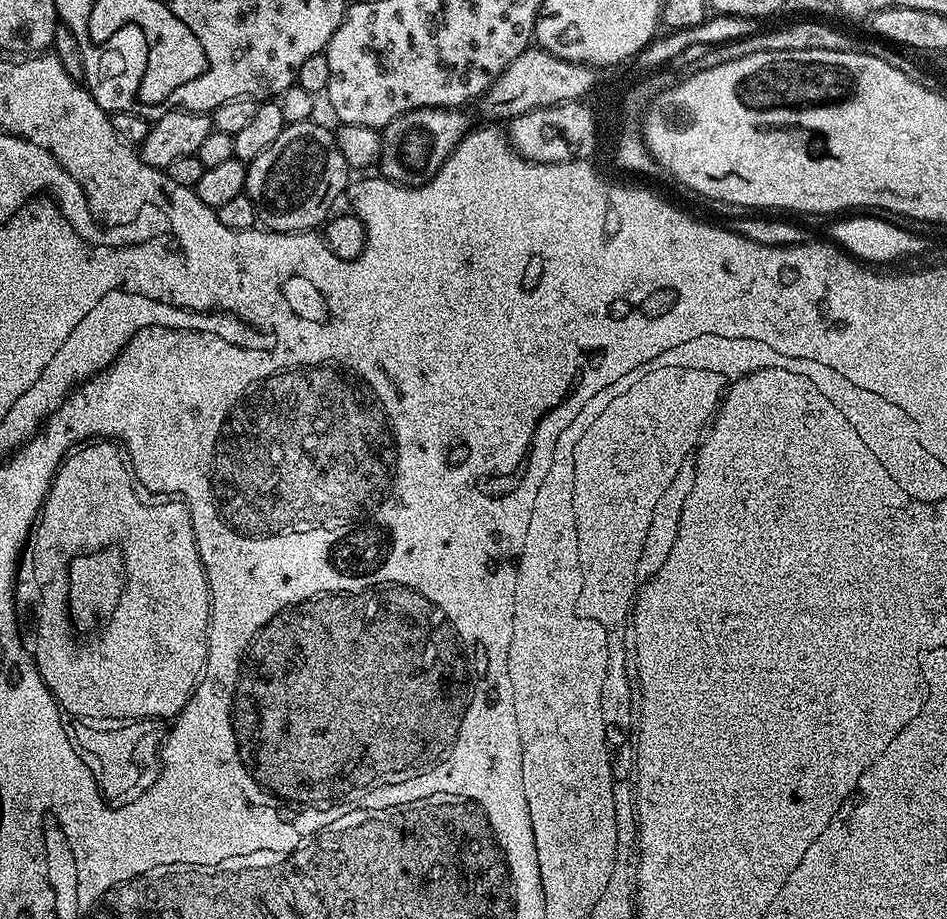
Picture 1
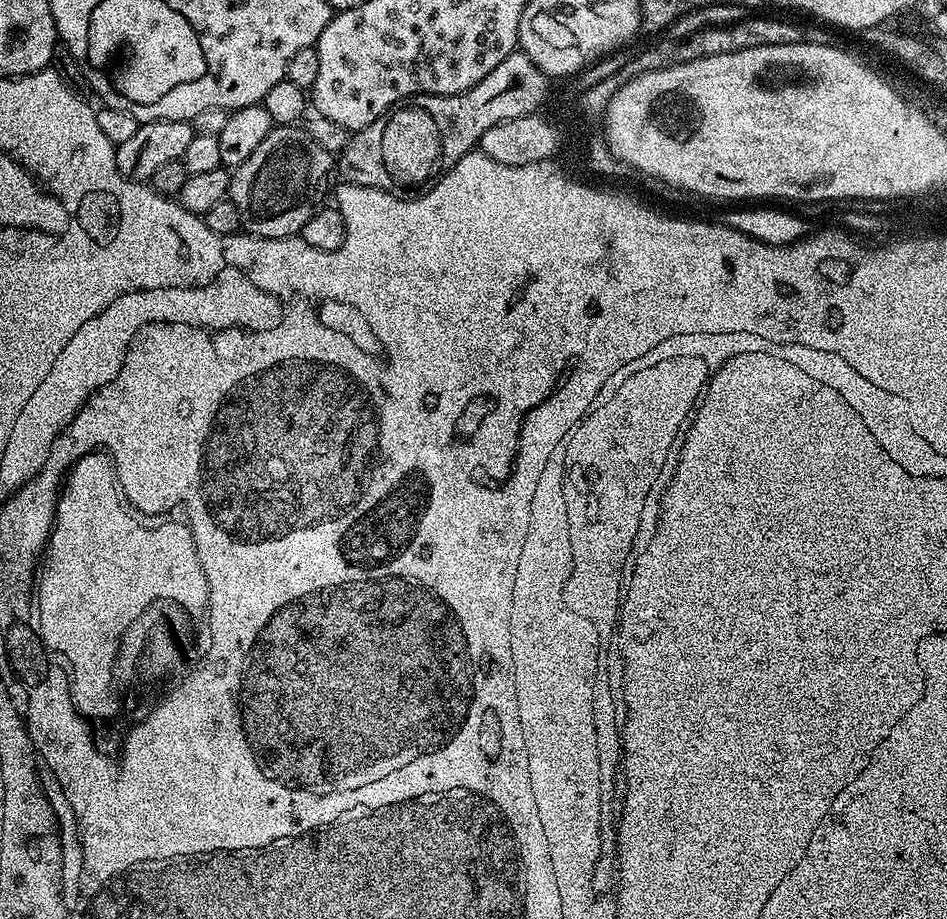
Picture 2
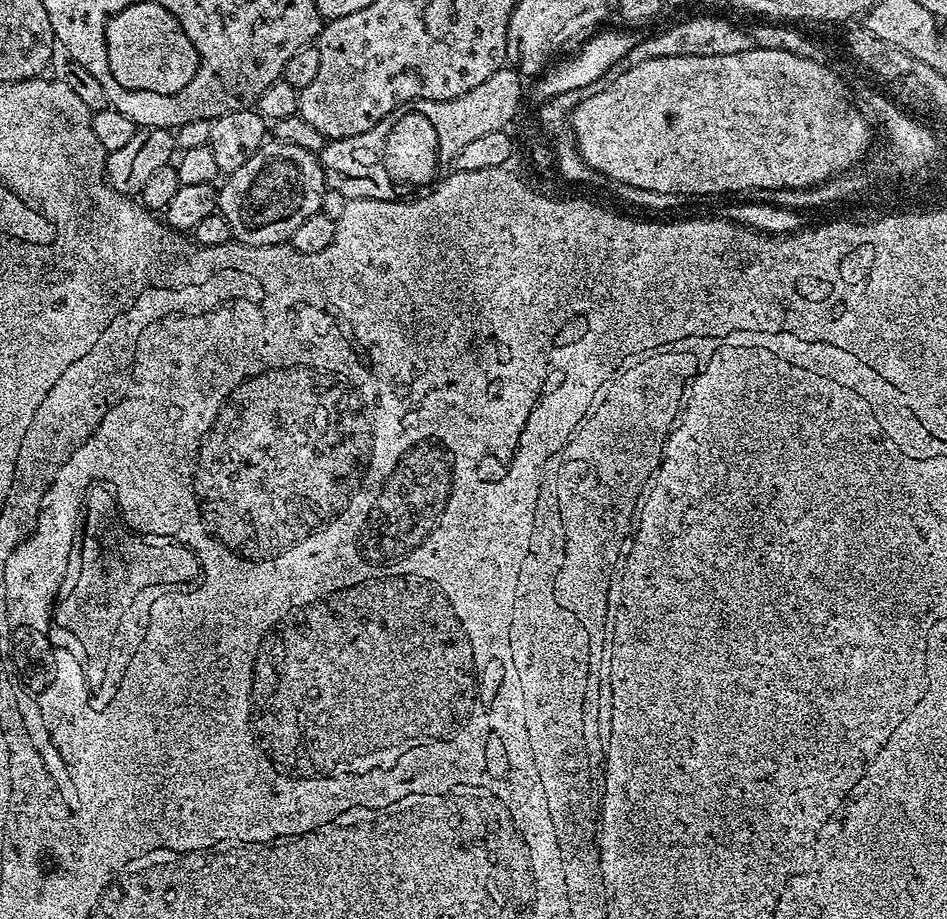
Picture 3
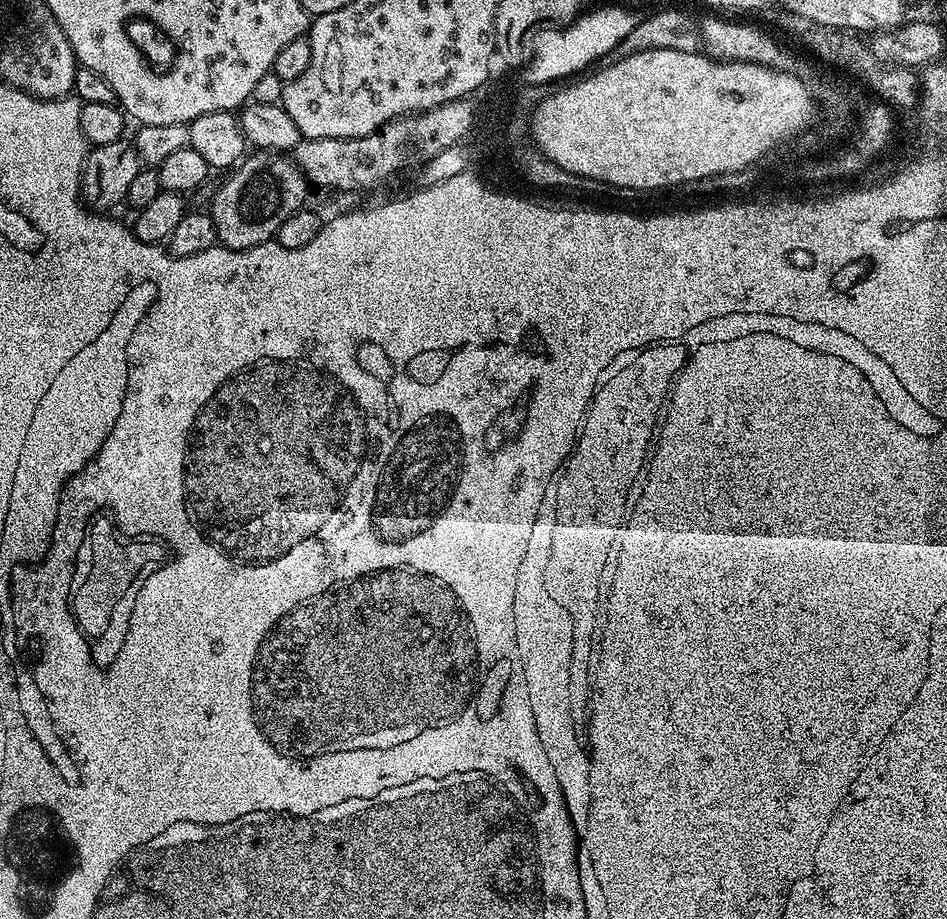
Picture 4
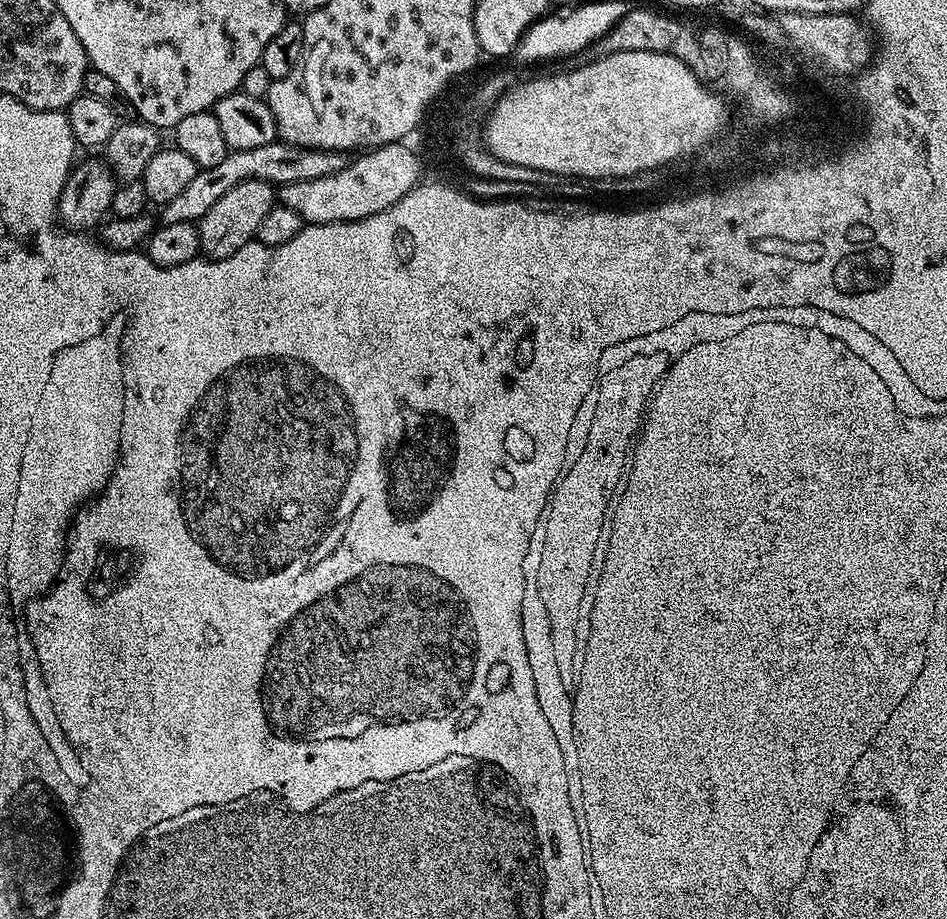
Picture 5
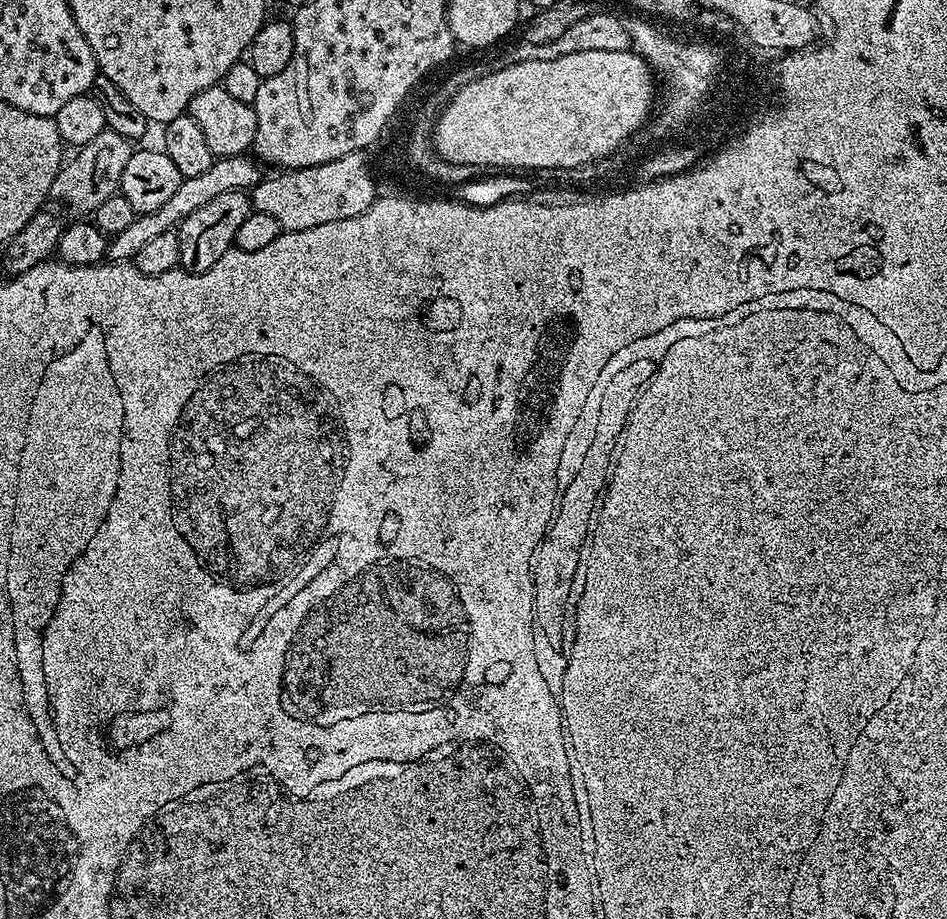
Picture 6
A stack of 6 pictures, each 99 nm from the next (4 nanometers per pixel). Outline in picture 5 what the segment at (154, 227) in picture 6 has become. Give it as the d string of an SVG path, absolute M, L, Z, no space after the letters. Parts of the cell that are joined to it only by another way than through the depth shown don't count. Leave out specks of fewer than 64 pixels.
M277 138L266 146L254 146L254 150L229 151L218 166L201 168L196 171L194 178L175 197L170 198L159 209L158 220L160 224L169 224L170 222L190 222L196 224L226 194L229 190L234 190L238 182L247 180L265 180L270 185L279 186L289 184L290 182L311 182L313 178L326 178L338 170L342 170L346 160L341 153L327 152L321 148L299 148L293 144L286 144L283 140Z

